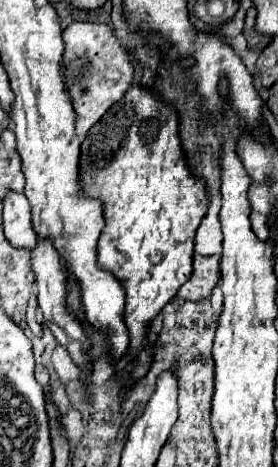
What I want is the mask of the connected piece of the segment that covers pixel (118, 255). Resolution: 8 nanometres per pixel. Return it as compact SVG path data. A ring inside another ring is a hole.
M131 86L127 90L127 94L109 108L107 114L103 114L103 118L87 132L87 138L85 142L81 144L81 158L79 158L79 184L81 184L81 190L85 196L89 198L99 198L105 206L103 210L103 216L105 216L105 228L99 236L99 246L97 246L97 264L99 268L103 270L109 270L113 272L125 292L127 292L127 302L125 302L125 326L129 330L129 354L133 354L135 358L129 362L131 366L131 372L129 372L129 378L139 382L151 368L151 358L155 354L155 342L149 342L149 332L151 332L151 322L157 318L157 314L161 312L161 308L171 302L177 294L177 290L181 288L183 280L187 280L187 276L191 276L191 260L193 260L193 240L195 240L195 232L209 208L209 198L207 198L207 192L203 192L203 184L195 184L195 180L191 180L191 176L187 176L187 164L183 164L183 150L181 150L181 144L179 144L179 136L177 136L177 112L167 106L163 100L155 98L151 90L145 90L143 86Z

